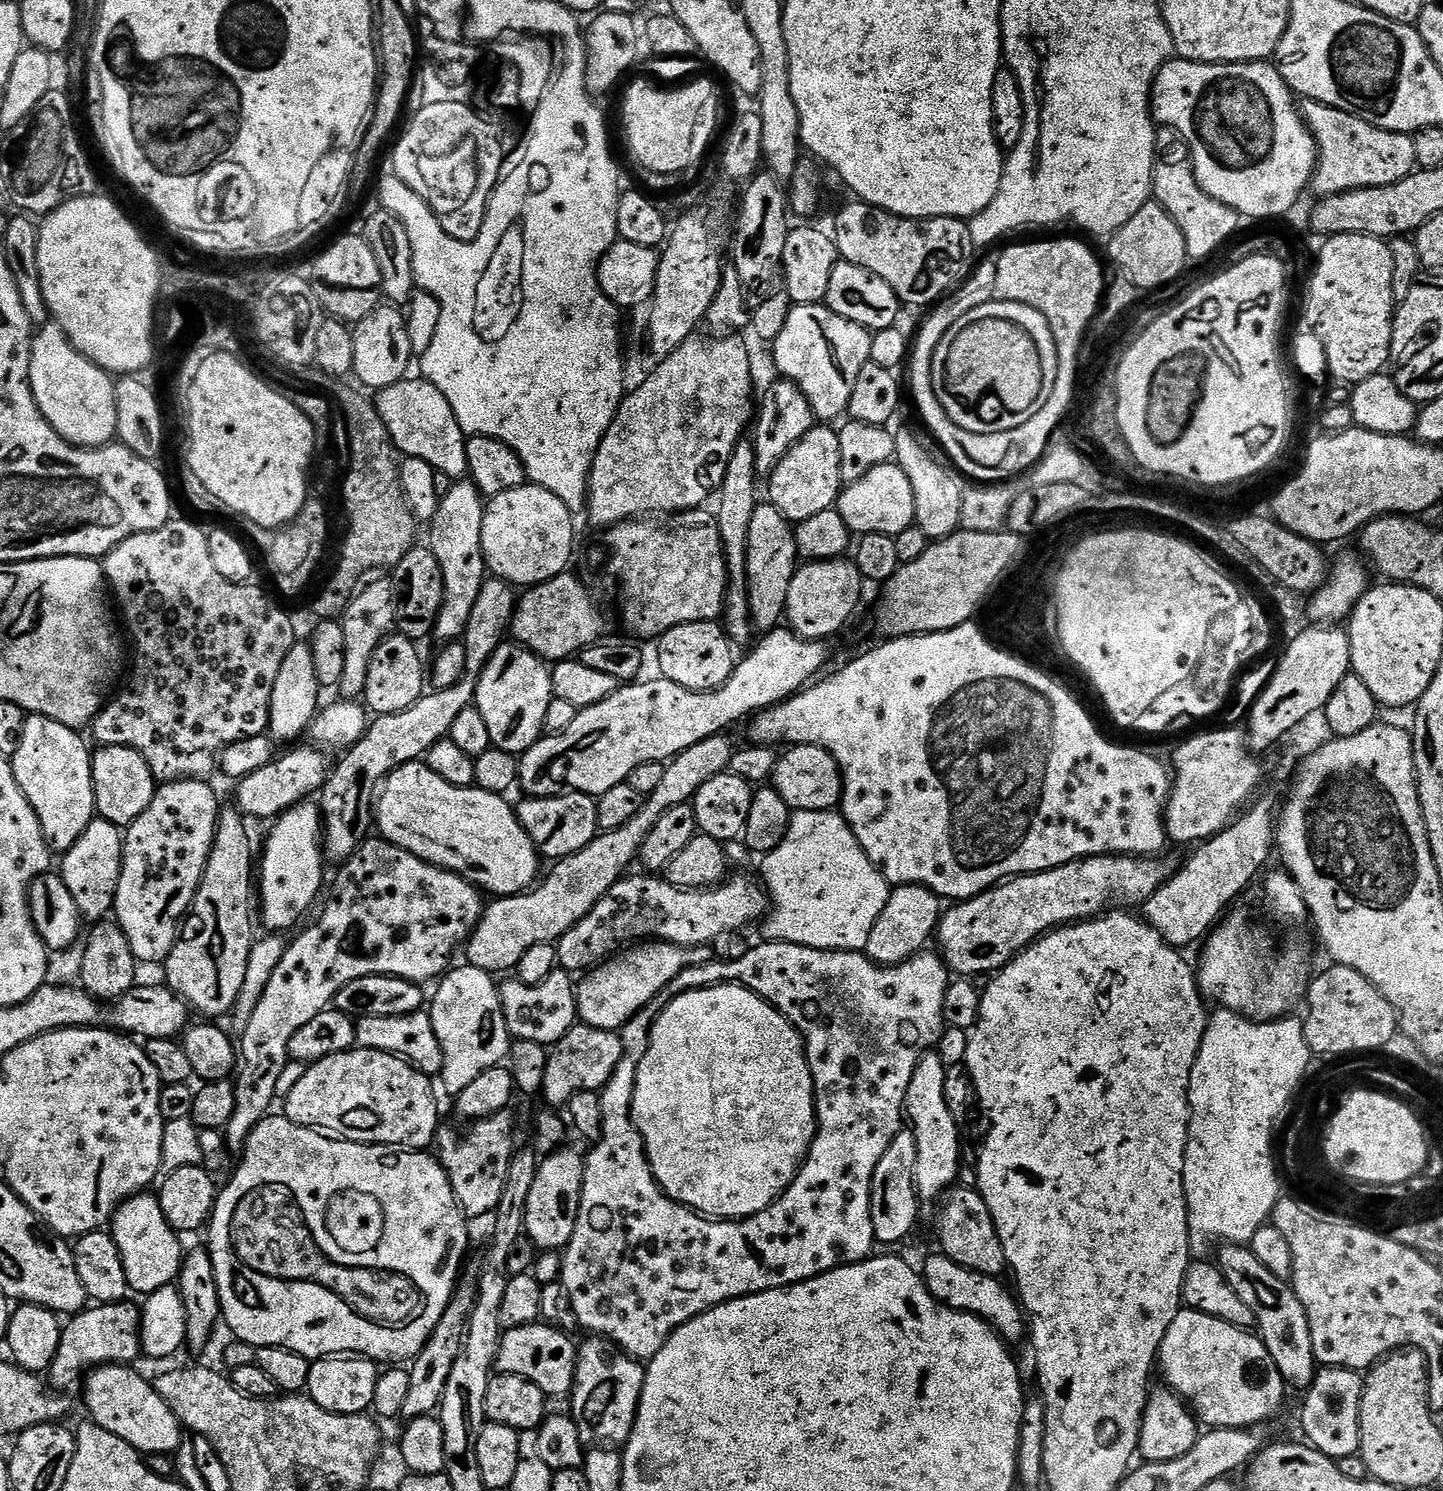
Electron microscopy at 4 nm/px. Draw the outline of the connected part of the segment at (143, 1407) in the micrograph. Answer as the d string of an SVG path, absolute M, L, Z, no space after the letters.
M102 1364L83 1377L84 1404L92 1415L89 1416L91 1423L102 1426L102 1430L110 1430L110 1434L122 1438L122 1442L145 1457L171 1457L182 1439L180 1420L174 1410L162 1402L162 1394L156 1392L155 1383L148 1381L147 1384L134 1369L122 1364Z

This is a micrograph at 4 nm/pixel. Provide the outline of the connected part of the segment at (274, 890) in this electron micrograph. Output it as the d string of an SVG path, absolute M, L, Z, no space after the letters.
M319 803L296 804L272 826L264 853L258 856L258 920L268 927L269 933L284 934L287 928L295 929L295 924L311 910L312 903L321 899L326 861Z

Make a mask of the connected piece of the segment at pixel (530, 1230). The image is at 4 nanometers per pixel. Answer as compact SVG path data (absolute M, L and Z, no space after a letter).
M561 1146L547 1153L539 1161L534 1182L526 1198L523 1235L536 1243L537 1249L559 1253L568 1247L578 1218L578 1206L582 1198L585 1153L576 1148Z

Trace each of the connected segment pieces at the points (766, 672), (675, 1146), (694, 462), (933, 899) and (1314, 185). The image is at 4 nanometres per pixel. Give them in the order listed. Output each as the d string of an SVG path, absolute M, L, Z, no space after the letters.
M787 626L763 633L759 639L756 649L733 667L727 682L709 692L686 690L686 686L666 679L646 685L628 682L617 687L610 698L579 709L562 734L541 736L529 752L519 757L518 784L524 787L523 795L559 796L570 791L598 798L625 783L638 766L671 761L690 746L727 733L731 724L781 704L825 671L829 645L823 640L805 640Z
M740 988L696 992L696 996L684 996L684 1000L676 1000L668 1012L662 1013L664 1016L658 1011L655 1013L652 1033L648 1036L648 1049L636 1068L636 1084L631 1085L632 1122L644 1142L644 1153L648 1156L652 1176L671 1200L677 1200L679 1204L693 1212L699 1212L705 1218L742 1220L745 1216L766 1210L794 1182L816 1136L816 1091L800 1031L773 1004L753 992L740 992Z
M693 334L688 340L682 342L676 350L659 361L660 364L636 389L629 391L620 402L620 409L616 412L614 422L606 430L598 450L592 456L592 468L588 472L588 499L586 501L586 517L599 530L613 528L615 524L621 524L623 520L635 520L637 518L652 518L655 512L668 512L664 514L679 514L690 512L693 508L707 505L707 500L713 499L714 493L719 489L726 466L730 462L732 452L741 441L740 434L744 426L754 416L754 396L752 400L752 360L744 349L740 340L711 340L708 336Z
M901 884L893 887L888 893L886 907L883 908L882 914L878 914L878 922L874 922L874 930L870 930L870 942L866 942L864 952L876 964L901 964L903 960L908 960L915 956L917 952L925 951L927 940L933 939L937 926L940 925L942 915L941 897L935 892L924 888L921 884Z
M1304 100L1302 115L1308 126L1308 131L1316 139L1316 168L1312 171L1311 191L1316 191L1317 197L1333 196L1343 192L1353 192L1359 188L1377 188L1390 186L1411 172L1417 171L1414 158L1414 142L1411 135L1406 132L1391 132L1376 128L1370 122L1358 118L1354 114L1346 114L1346 110L1338 110L1334 106L1318 104L1315 100Z

